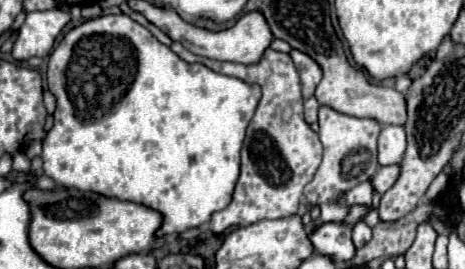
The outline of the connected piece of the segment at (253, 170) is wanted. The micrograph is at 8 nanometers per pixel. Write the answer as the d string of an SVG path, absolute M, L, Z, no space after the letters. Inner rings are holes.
M173 42L171 50L185 62L201 62L215 72L235 76L243 82L261 86L259 106L249 122L247 136L241 150L241 174L233 190L233 200L227 208L215 212L209 220L209 230L221 234L229 226L251 226L259 220L275 220L297 214L299 200L303 196L305 184L315 176L315 170L321 162L323 146L319 136L303 120L303 98L301 98L301 80L297 68L289 54L277 50L265 50L261 62L239 64L239 62L221 62L205 56L197 56L181 42ZM291 110L291 118L285 118L285 112Z

